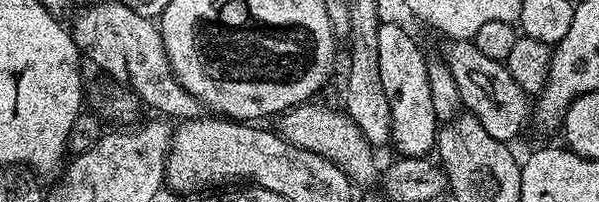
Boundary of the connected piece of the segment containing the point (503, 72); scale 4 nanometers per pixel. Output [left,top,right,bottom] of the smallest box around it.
[444,39,532,141]

